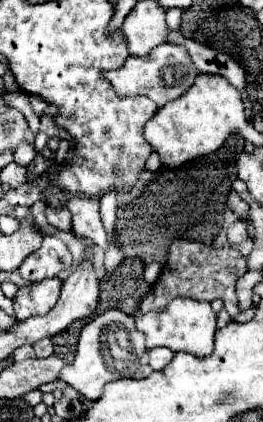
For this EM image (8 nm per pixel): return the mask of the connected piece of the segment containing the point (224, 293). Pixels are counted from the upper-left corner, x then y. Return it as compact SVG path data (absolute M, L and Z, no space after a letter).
M176 240L170 246L168 262L164 264L158 280L152 284L148 296L142 300L140 312L152 312L168 306L174 298L192 298L192 300L212 302L220 298L224 302L226 312L230 318L238 314L238 300L236 300L236 280L246 272L246 258L240 250L232 246L206 246L196 240Z

